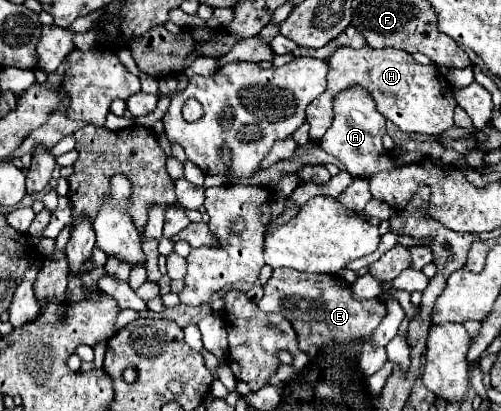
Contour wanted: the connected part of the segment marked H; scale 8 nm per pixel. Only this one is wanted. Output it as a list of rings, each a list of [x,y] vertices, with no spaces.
[[[339,47],[329,59],[327,89],[305,109],[309,123],[309,139],[321,139],[333,121],[333,95],[343,91],[347,85],[363,85],[377,103],[377,111],[405,133],[439,135],[453,127],[453,89],[435,65],[417,63],[407,51],[399,49],[351,49]]]

